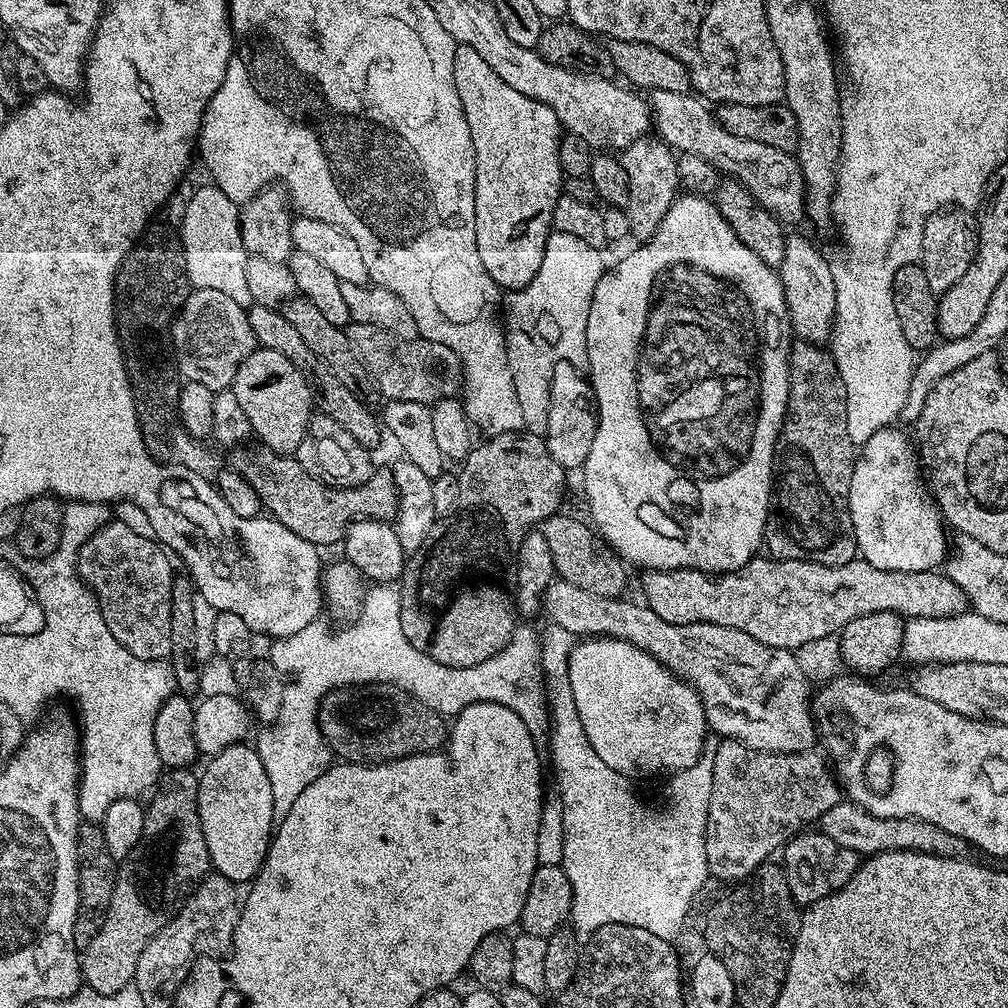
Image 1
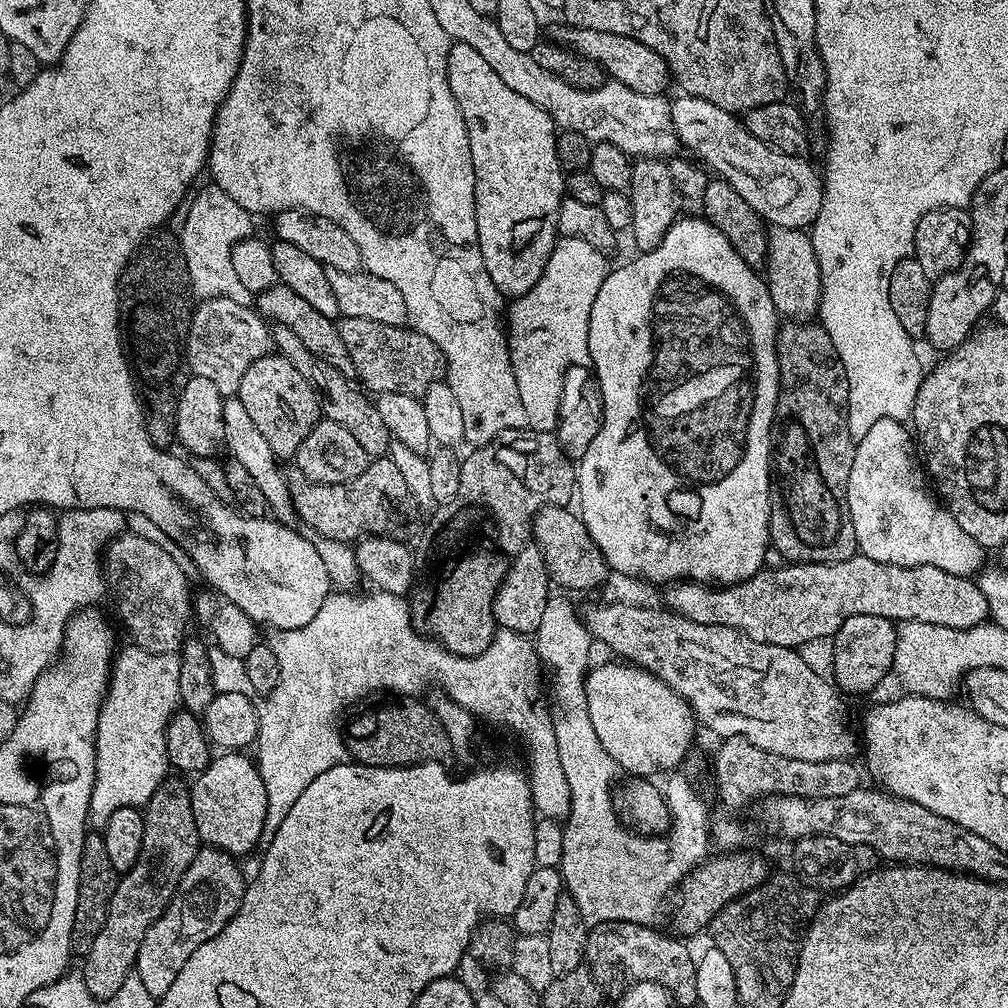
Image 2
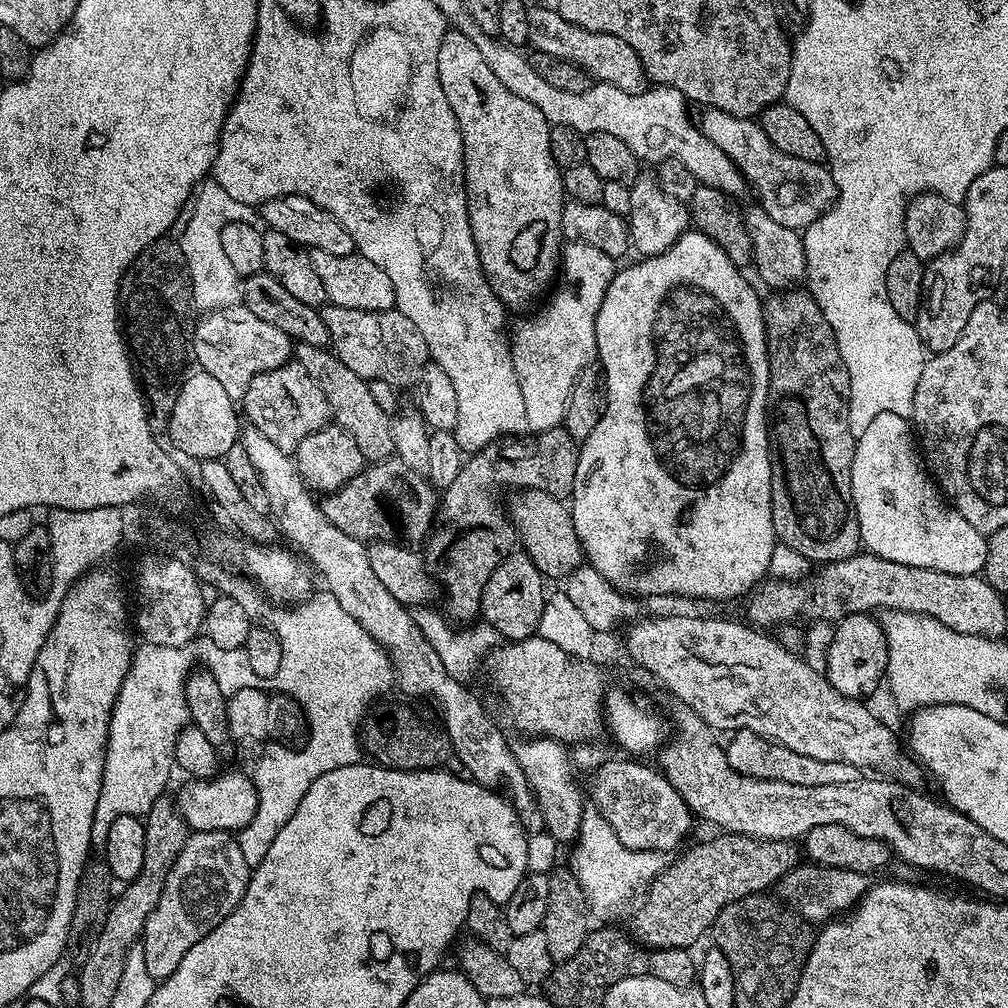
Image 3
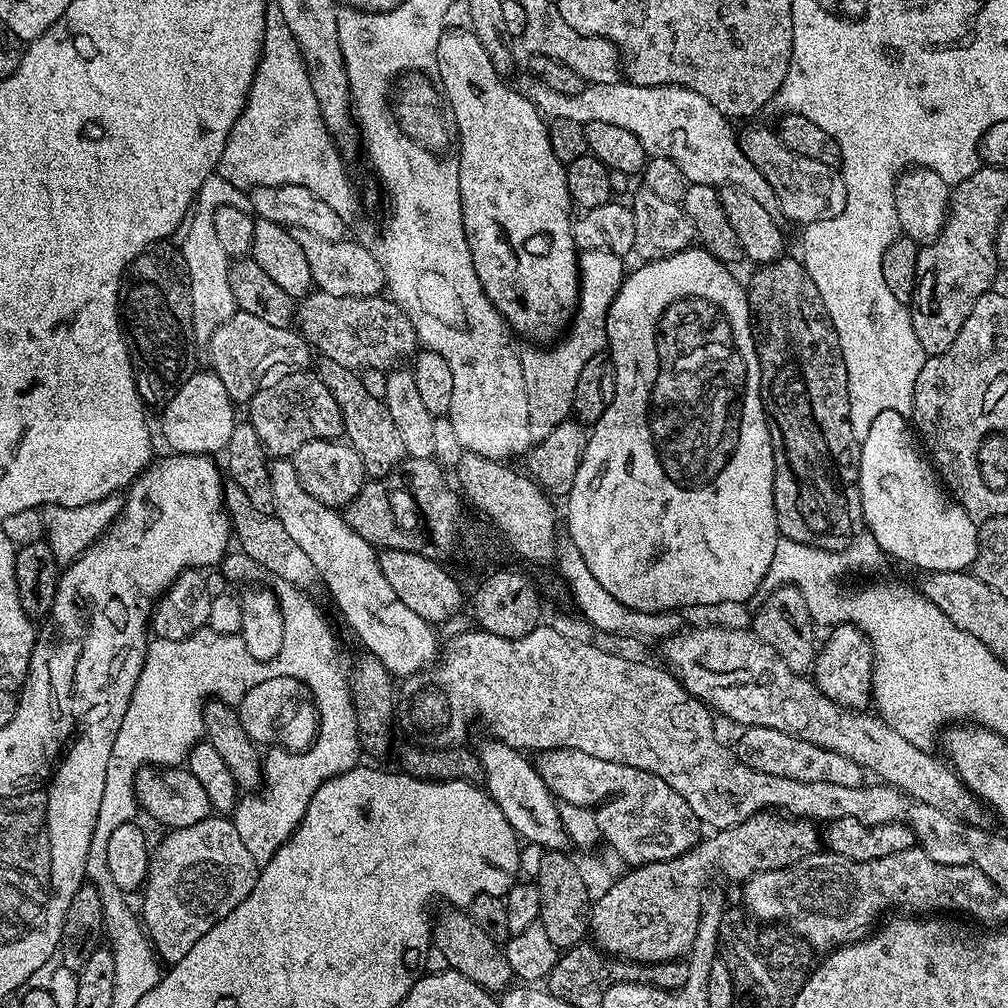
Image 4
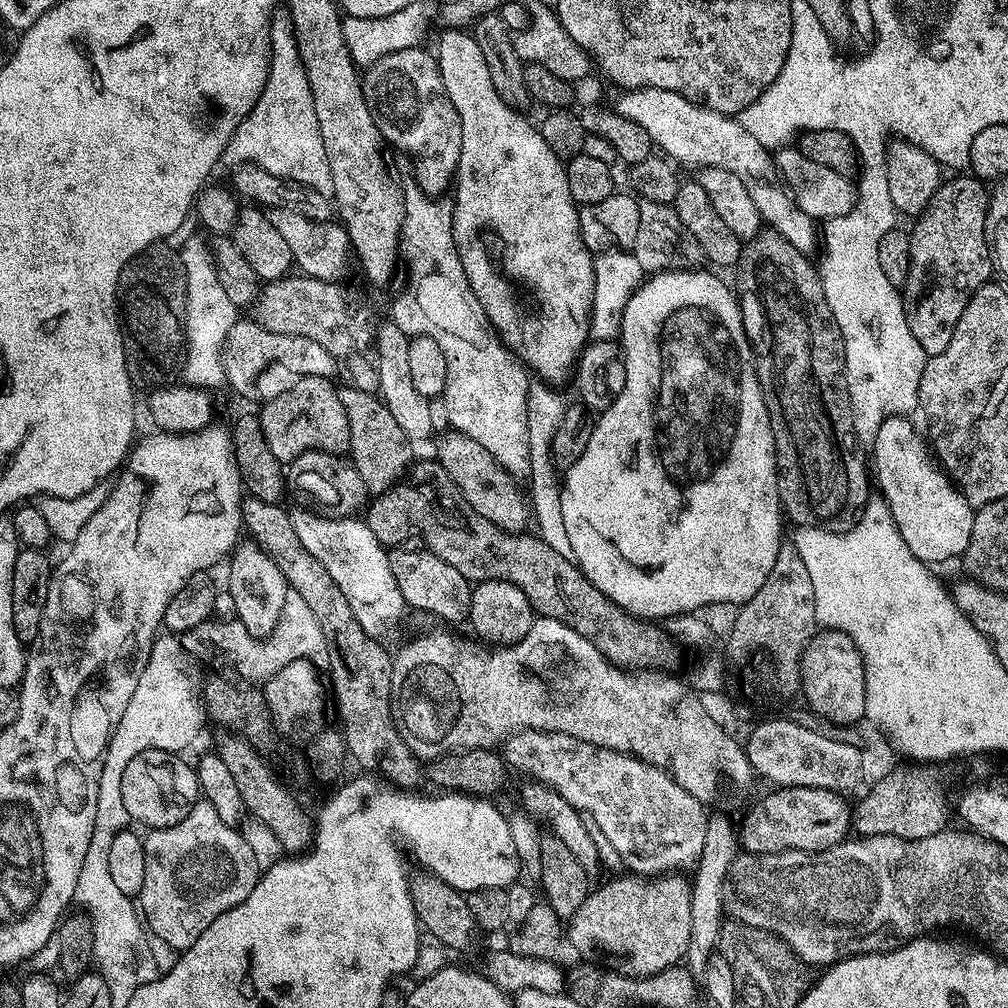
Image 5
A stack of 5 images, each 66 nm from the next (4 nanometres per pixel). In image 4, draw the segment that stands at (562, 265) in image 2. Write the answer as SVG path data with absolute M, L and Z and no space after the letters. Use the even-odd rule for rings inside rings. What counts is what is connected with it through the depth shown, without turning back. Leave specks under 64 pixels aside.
M586 250L579 253L578 259L580 298L576 302L572 323L562 338L551 346L528 346L528 349L520 352L522 382L526 382L526 406L530 406L528 425L533 441L546 438L554 426L573 415L572 403L582 366L605 351L608 343L608 311L626 275L625 261L618 254L610 254L606 250Z

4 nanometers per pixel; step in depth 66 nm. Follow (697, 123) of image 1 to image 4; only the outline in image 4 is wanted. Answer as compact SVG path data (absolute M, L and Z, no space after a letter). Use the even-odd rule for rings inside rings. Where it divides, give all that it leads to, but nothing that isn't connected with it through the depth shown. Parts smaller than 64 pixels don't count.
M748 128L739 133L740 149L754 162L754 166L770 182L776 195L778 212L781 217L793 220L799 226L818 224L822 220L832 220L846 206L846 186L844 177L833 165L814 162L814 158L802 158L790 150L780 140L775 131L768 128Z

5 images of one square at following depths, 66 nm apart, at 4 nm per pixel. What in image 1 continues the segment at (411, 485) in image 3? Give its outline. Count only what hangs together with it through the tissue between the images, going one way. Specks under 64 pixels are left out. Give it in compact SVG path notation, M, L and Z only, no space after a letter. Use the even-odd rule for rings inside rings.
M260 450L256 464L245 467L243 473L260 495L263 507L270 513L271 519L282 522L286 530L294 530L298 538L306 538L306 542L317 546L339 545L354 520L391 521L400 506L396 483L388 470L373 471L372 477L357 488L331 488L318 478L306 474L306 470L302 470L300 463L292 456Z

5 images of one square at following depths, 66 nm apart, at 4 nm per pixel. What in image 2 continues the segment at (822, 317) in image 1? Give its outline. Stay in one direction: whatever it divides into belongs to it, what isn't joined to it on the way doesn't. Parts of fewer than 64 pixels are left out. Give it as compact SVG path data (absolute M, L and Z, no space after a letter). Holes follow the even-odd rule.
M772 228L768 234L768 263L766 279L770 298L774 298L774 306L781 317L792 322L804 322L815 317L820 310L820 291L822 278L818 268L818 254L814 254L811 235L802 228Z

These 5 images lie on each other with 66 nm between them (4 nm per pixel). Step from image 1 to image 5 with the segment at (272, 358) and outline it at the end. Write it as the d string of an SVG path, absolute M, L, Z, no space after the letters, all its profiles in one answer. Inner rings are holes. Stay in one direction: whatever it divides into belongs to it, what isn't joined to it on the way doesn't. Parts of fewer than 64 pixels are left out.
M307 376L290 390L263 401L258 415L262 434L266 434L266 446L274 453L274 458L291 462L298 454L316 448L319 452L344 454L350 446L350 422L346 422L346 410L342 410L340 388L332 385L326 376Z

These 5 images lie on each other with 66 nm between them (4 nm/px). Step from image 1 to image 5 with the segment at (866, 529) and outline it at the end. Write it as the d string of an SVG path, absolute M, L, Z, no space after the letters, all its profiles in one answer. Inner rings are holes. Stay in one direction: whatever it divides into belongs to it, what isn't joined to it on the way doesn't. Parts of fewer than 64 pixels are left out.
M907 415L903 416L888 416L882 422L882 426L878 426L878 434L870 442L870 448L872 448L872 460L870 456L870 472L874 477L874 484L880 487L879 495L882 497L885 504L888 506L890 515L896 523L896 529L898 534L902 536L902 542L906 542L906 546L910 548L910 554L914 554L918 559L923 560L925 564L929 566L937 566L943 560L952 560L955 558L963 557L966 546L970 542L970 530L972 529L972 518L974 515L974 509L972 505L966 502L966 498L960 493L959 488L952 483L951 479L938 467L937 461L934 459L933 453L930 451L929 445L926 443L925 437L916 433L916 428L911 424Z

